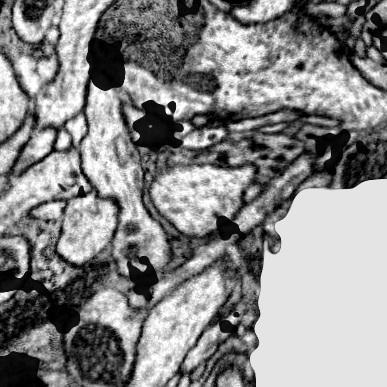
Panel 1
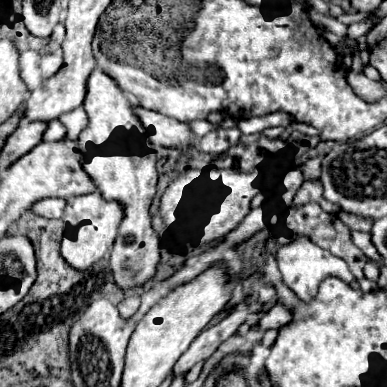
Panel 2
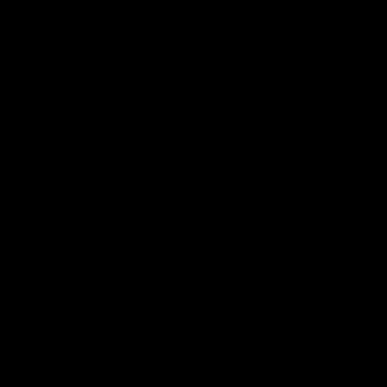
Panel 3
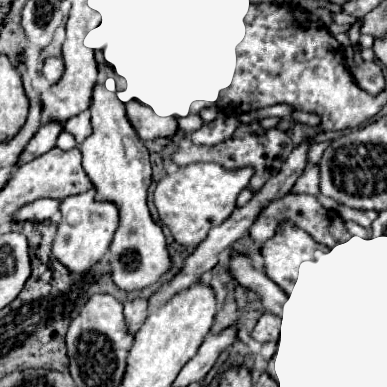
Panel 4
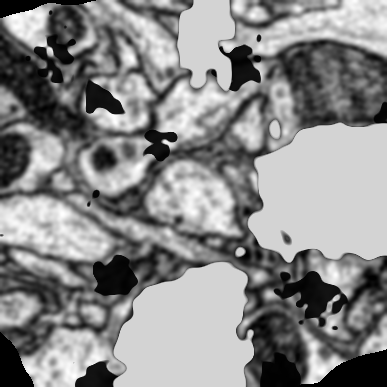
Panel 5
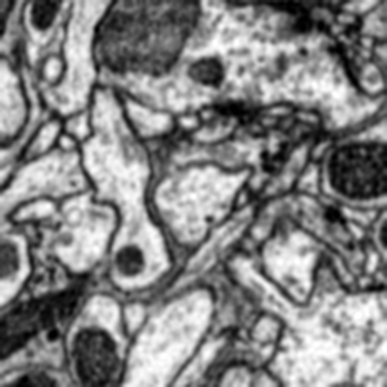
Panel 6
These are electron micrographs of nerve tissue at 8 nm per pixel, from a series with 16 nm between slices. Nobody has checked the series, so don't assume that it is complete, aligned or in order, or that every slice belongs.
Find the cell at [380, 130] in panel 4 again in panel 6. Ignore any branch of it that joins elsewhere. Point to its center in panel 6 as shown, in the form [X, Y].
[384, 163]

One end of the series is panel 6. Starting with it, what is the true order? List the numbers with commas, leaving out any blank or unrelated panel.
6, 4, 5, 1, 2

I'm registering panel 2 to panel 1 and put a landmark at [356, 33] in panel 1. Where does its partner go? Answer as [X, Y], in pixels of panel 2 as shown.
[355, 53]

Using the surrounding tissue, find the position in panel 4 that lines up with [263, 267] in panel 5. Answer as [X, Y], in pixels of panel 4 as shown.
[288, 155]

